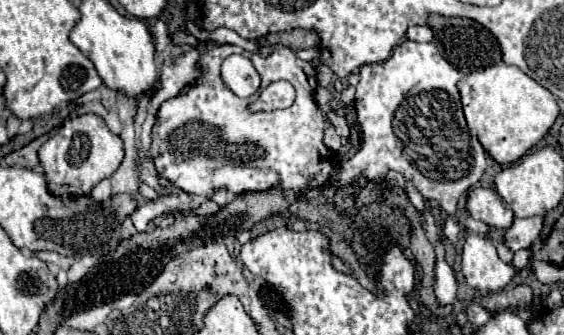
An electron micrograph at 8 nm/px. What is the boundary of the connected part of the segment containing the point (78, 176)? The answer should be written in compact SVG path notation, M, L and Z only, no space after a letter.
M83 114L71 120L65 120L57 132L39 148L39 162L45 168L45 176L53 194L89 194L91 188L111 176L123 160L123 142L113 134L105 120L97 114Z

